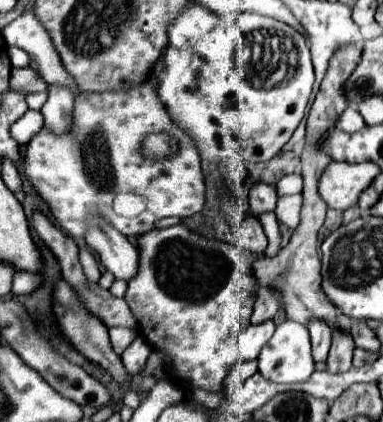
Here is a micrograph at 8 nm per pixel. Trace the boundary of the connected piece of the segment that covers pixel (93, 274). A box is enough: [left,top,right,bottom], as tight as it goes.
[79,246,101,282]

